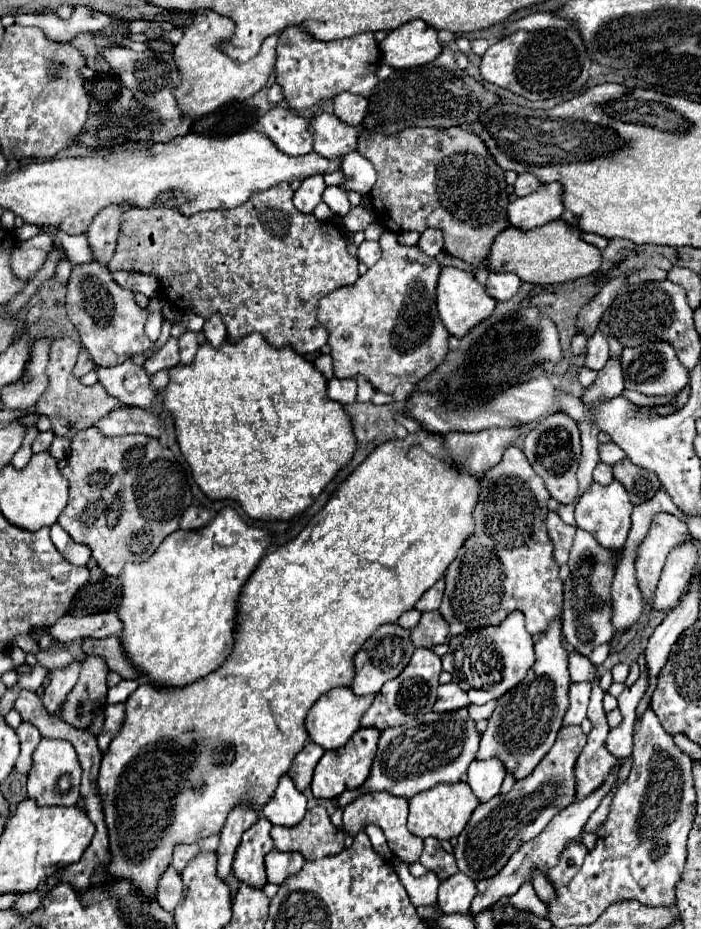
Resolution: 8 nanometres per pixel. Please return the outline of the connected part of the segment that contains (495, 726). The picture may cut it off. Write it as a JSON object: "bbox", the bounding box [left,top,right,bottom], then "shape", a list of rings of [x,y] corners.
{"bbox":[477,613,569,779],"shape":[[[559,613],[535,643],[535,663],[531,671],[527,671],[523,683],[507,691],[507,695],[499,699],[499,705],[489,719],[489,727],[481,735],[481,745],[477,751],[479,759],[499,755],[505,761],[507,771],[513,773],[515,779],[523,779],[535,769],[535,765],[547,755],[549,747],[555,743],[557,731],[561,729],[563,711],[567,709],[567,657],[569,655],[563,647]]]}

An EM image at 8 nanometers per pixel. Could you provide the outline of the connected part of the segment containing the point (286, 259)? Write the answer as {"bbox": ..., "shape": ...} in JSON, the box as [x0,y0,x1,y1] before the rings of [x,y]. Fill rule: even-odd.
{"bbox":[109,183,357,355],"shape":[[[279,183],[277,187],[255,193],[247,203],[235,209],[199,211],[189,217],[163,203],[155,203],[155,207],[135,207],[123,215],[123,227],[115,255],[109,261],[109,271],[125,269],[157,275],[161,279],[161,293],[165,291],[167,299],[171,305],[175,303],[177,309],[191,309],[205,319],[219,311],[231,341],[257,331],[275,347],[289,343],[299,355],[319,351],[327,343],[327,331],[315,317],[317,301],[357,281],[357,259],[347,253],[345,237],[331,221],[321,223],[315,215],[297,211],[291,199],[293,191],[289,183]]]}

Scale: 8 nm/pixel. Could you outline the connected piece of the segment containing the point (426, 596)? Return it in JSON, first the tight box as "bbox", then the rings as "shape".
{"bbox":[417,579,445,613],"shape":[[[439,579],[431,589],[427,589],[423,593],[423,597],[417,601],[417,609],[423,613],[423,611],[431,611],[431,609],[437,609],[439,603],[441,603],[441,597],[443,597],[443,591],[445,591],[445,579]]]}

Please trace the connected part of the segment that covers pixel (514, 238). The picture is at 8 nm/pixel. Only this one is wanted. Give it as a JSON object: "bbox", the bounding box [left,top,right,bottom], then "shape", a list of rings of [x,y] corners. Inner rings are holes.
{"bbox":[489,219,603,285],"shape":[[[557,219],[529,231],[523,231],[519,227],[507,227],[507,231],[497,235],[489,255],[491,271],[501,271],[501,273],[509,271],[515,273],[521,281],[539,283],[539,285],[563,283],[591,275],[601,267],[601,263],[603,263],[601,249],[581,239],[581,227],[577,219],[573,219],[571,223],[565,219]]]}

